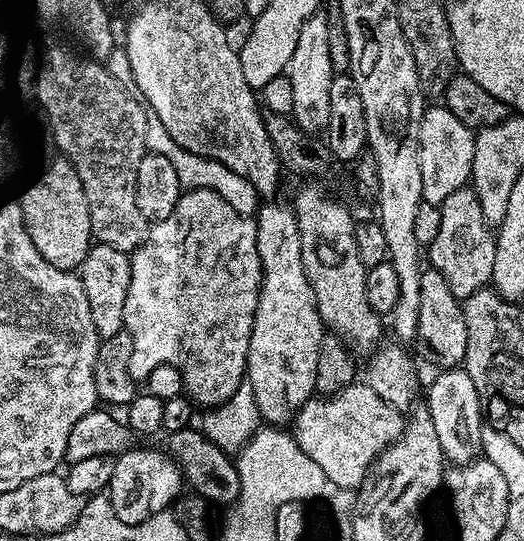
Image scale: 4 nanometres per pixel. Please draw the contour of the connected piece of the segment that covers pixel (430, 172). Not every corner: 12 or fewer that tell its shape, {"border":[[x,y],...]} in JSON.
{"border":[[443,104],[420,124],[422,195],[440,205],[472,179],[476,133]]}

